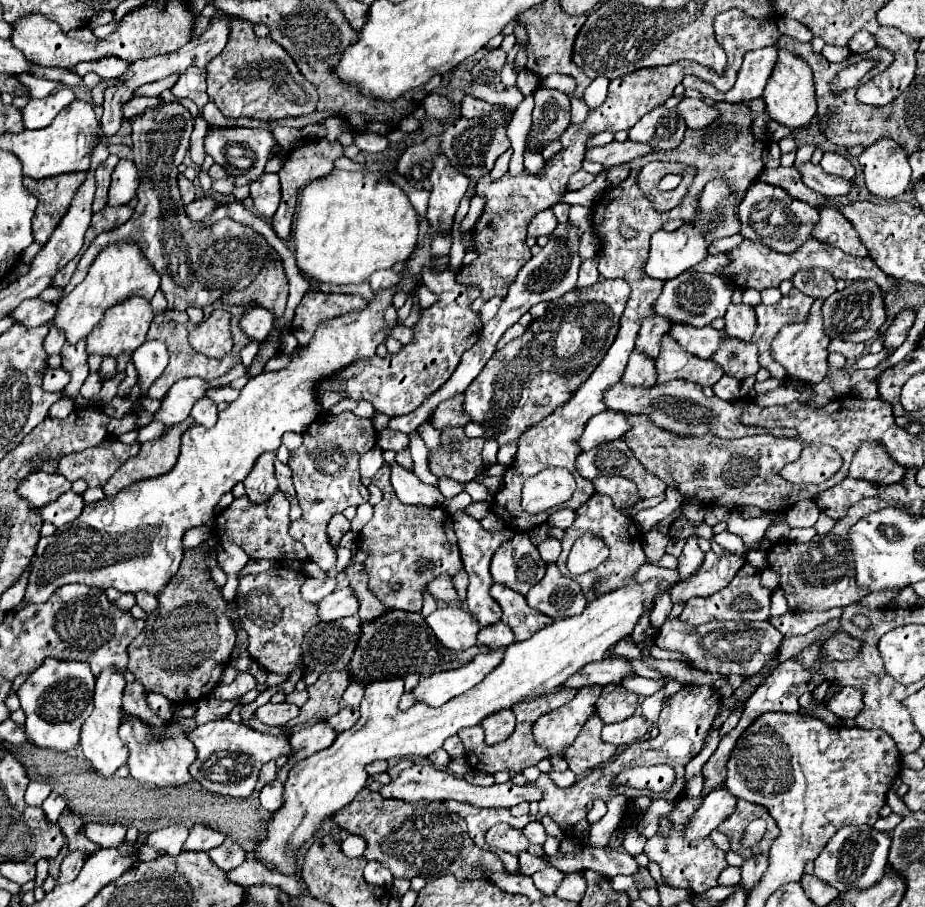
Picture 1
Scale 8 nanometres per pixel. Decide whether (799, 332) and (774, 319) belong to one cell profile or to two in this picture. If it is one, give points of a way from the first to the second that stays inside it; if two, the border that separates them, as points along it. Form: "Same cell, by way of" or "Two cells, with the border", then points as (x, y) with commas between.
Two cells, with the border (786, 380), (785, 369), (771, 356), (770, 347), (772, 341), (776, 333), (784, 325), (805, 321), (815, 300)

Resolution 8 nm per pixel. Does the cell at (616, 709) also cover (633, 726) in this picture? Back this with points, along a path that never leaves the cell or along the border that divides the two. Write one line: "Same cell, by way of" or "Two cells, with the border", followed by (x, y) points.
Two cells, with the border (603, 724), (619, 723), (620, 721), (625, 721), (626, 719), (628, 719), (628, 717), (631, 717), (633, 714), (635, 714)

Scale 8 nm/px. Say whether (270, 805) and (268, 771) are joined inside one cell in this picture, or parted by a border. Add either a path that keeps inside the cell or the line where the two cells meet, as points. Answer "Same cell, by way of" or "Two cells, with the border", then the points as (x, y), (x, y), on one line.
Two cells, with the border (259, 792), (260, 789), (264, 787), (264, 785), (267, 785), (268, 783), (271, 783), (272, 781), (274, 781), (274, 779), (276, 779)

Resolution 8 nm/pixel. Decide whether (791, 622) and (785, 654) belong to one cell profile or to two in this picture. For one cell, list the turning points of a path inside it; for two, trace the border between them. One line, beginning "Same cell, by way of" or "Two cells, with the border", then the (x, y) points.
Two cells, with the border (785, 638), (803, 636), (805, 634), (808, 634), (818, 626), (826, 624), (833, 618), (839, 617)

